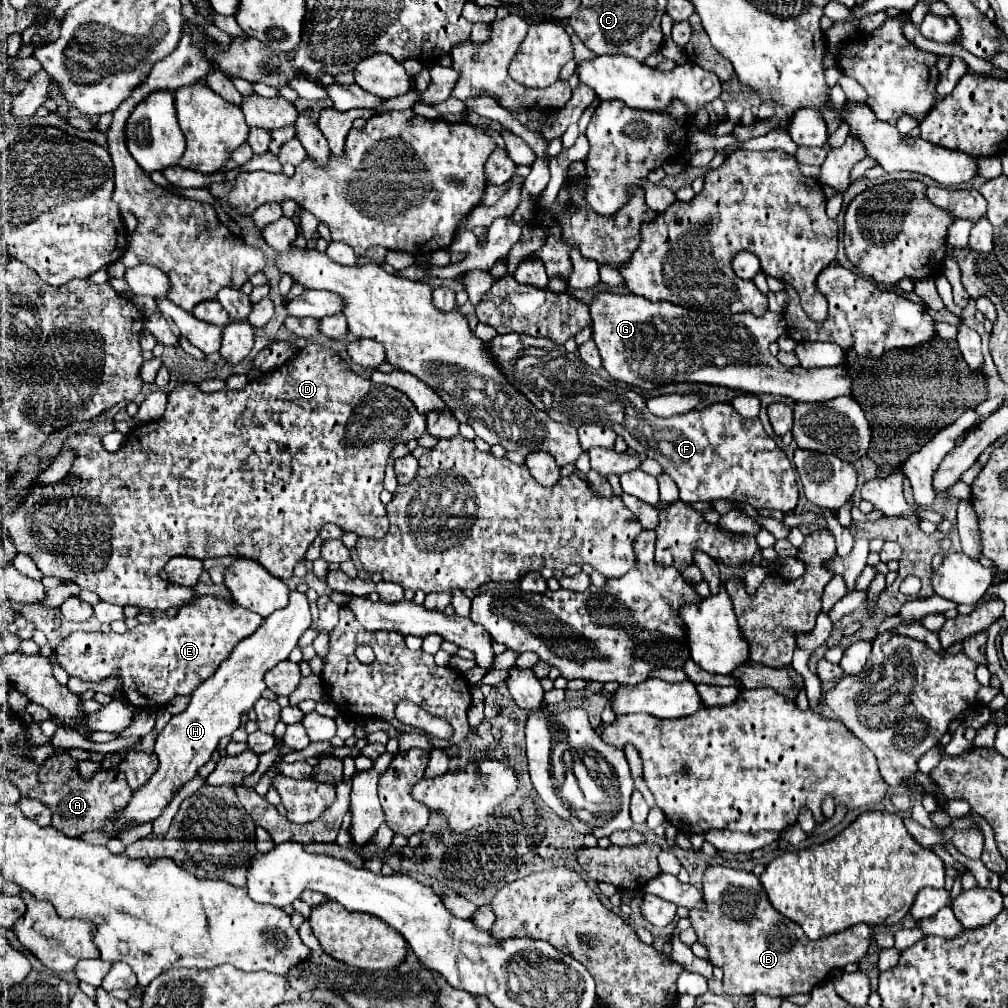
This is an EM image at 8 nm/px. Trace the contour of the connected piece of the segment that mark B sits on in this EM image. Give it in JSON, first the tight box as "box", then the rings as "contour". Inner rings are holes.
{"box":[690,865,872,997],"contour":[[[712,865],[706,869],[702,885],[706,913],[692,909],[690,923],[698,935],[698,943],[708,949],[708,961],[724,971],[722,985],[726,995],[754,995],[756,991],[772,997],[810,993],[832,969],[858,963],[870,947],[872,929],[866,923],[854,925],[834,937],[810,941],[802,933],[802,927],[772,909],[754,873]]]}

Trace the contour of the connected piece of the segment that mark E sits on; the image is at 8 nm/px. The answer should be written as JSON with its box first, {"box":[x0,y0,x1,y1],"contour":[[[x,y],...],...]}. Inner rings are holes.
{"box":[54,595,262,711],"contour":[[[202,595],[182,605],[176,617],[152,619],[152,623],[128,629],[124,635],[74,631],[56,645],[54,655],[68,675],[82,681],[118,677],[124,697],[134,707],[158,711],[178,695],[192,695],[202,681],[212,677],[214,669],[226,659],[226,653],[262,623],[260,615],[240,607],[234,599],[226,601],[216,595]]]}

